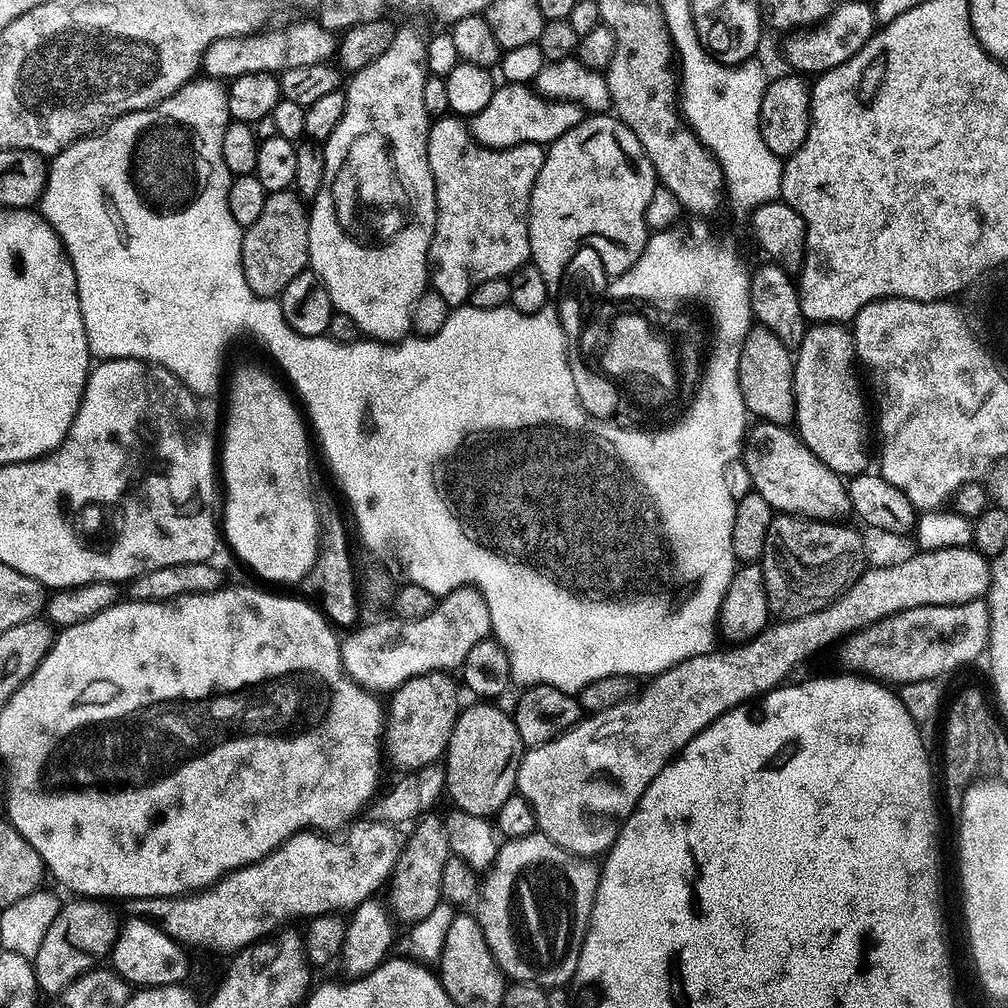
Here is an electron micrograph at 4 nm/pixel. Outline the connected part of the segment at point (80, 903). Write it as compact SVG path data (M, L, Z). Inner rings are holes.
M76 898L73 904L65 903L61 907L60 913L54 918L54 922L50 923L50 928L46 932L42 946L38 947L37 956L34 959L34 967L36 972L36 986L41 993L53 992L59 994L68 987L72 981L84 975L97 962L109 955L116 941L117 934L120 933L122 923L121 917L116 917L116 912L111 908L111 903L105 902L100 898Z

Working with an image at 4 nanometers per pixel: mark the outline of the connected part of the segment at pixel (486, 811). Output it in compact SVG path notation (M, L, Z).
M472 702L456 717L456 724L452 727L448 750L442 760L444 782L447 799L452 799L457 809L466 814L474 814L485 818L495 817L496 811L516 792L516 779L520 769L526 746L518 734L518 726L511 715L508 716L500 708L495 708L492 702Z

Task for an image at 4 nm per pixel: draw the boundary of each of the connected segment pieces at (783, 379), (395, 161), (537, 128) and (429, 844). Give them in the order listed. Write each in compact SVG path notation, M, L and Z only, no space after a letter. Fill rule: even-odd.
M753 326L746 334L746 342L740 355L740 389L744 405L753 417L769 424L791 425L796 419L794 378L792 377L794 356L769 328Z
M408 24L403 27L401 25L394 36L394 40L390 42L390 46L386 48L386 53L382 54L374 61L374 63L367 64L364 68L360 68L359 71L353 73L347 86L345 87L344 93L347 98L346 108L342 114L342 122L338 122L338 126L334 126L334 134L331 140L323 141L322 147L324 149L324 181L322 186L318 190L316 196L311 197L310 200L310 211L308 213L308 262L311 271L315 272L316 276L324 284L324 288L330 294L330 302L332 303L333 309L337 313L345 315L346 318L350 318L356 324L357 329L365 337L373 340L379 340L381 342L399 342L412 332L412 311L414 306L418 302L418 298L422 298L422 294L429 287L430 281L428 279L428 251L430 250L430 242L434 238L434 230L436 229L436 187L434 186L434 178L430 174L430 162L428 161L428 130L430 127L430 117L426 106L423 105L422 97L425 89L425 82L428 79L430 73L428 71L428 63L426 62L426 46L428 45L427 33L416 24Z
M501 83L496 93L486 102L483 110L471 117L470 133L477 144L485 148L512 148L516 144L539 144L547 146L566 130L578 126L586 113L569 100L549 102L525 84Z
M425 815L417 823L415 832L408 837L386 888L391 915L397 921L400 919L404 926L418 923L422 918L426 918L426 914L430 914L430 910L434 910L434 906L442 903L442 866L446 866L450 853L448 839L444 836L443 821L439 815L432 815Z

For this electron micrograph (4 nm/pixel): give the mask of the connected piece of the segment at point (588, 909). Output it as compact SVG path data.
M543 834L523 836L517 840L505 839L497 847L496 857L490 867L483 873L482 883L478 888L478 899L474 904L474 915L477 923L480 924L480 930L486 940L486 946L490 946L490 954L494 954L494 962L498 962L498 966L509 981L517 984L534 984L545 990L567 985L571 981L578 966L584 935L588 933L588 920L592 916L592 907L596 901L596 891L600 881L600 868L592 864L595 863L591 859L575 856L572 852L562 850L562 846L558 846L551 838Z

